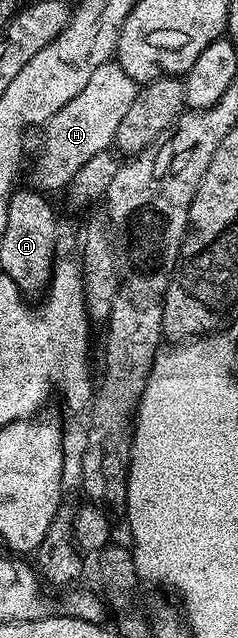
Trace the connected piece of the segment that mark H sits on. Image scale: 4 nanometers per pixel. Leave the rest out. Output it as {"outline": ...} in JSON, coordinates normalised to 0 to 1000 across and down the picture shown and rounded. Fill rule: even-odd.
{"outline":[[[454,97],[408,103],[374,129],[357,129],[357,141],[340,141],[307,160],[273,160],[273,166],[256,166],[256,172],[197,188],[176,202],[181,234],[147,251],[126,287],[185,304],[218,304],[244,295],[277,296],[311,274],[382,248],[471,230],[492,197],[508,197],[542,166],[559,166],[571,143],[567,125],[508,110],[500,99]]]}

